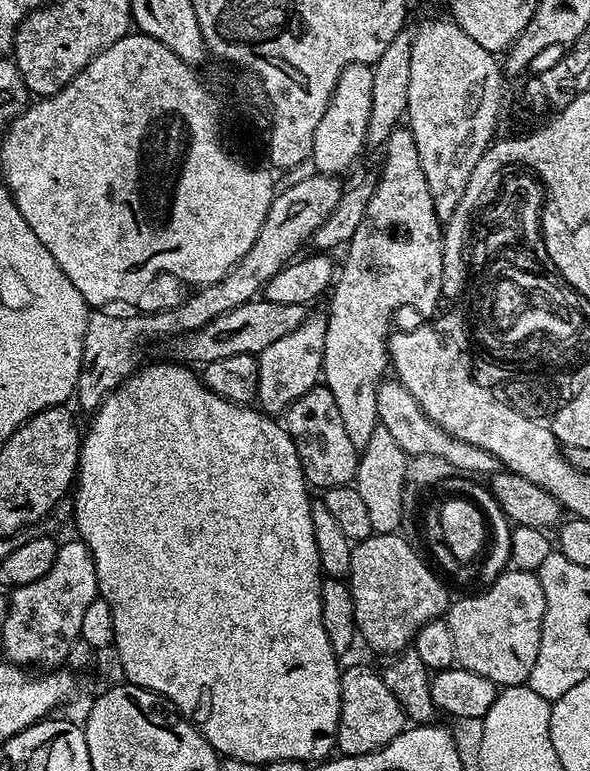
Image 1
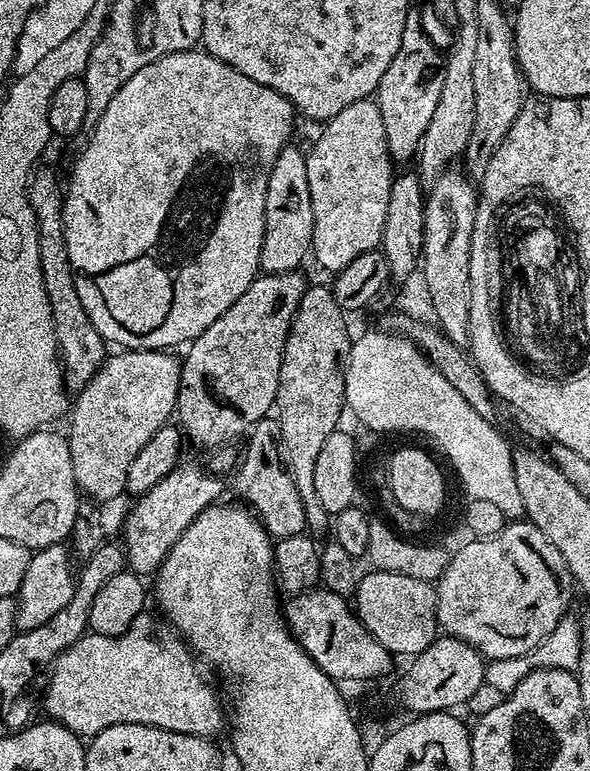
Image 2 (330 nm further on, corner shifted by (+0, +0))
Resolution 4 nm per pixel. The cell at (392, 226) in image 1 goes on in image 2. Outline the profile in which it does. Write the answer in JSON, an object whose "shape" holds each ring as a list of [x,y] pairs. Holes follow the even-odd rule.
{"shape":[[[416,14],[406,18],[406,30],[402,30],[402,46],[398,46],[398,54],[394,54],[394,62],[386,66],[386,74],[382,74],[382,82],[374,93],[376,105],[382,114],[382,126],[386,126],[386,146],[393,161],[408,160],[420,151],[420,143],[426,134],[426,126],[430,126],[430,118],[434,118],[434,110],[438,106],[438,97],[442,95],[442,74],[445,57],[440,56],[438,49],[432,45],[428,32]]]}

